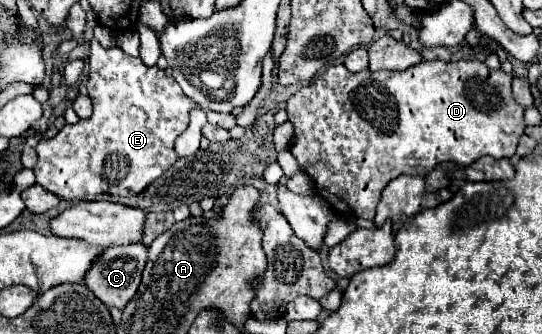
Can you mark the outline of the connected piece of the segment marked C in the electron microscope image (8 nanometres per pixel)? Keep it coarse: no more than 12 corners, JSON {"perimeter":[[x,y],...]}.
{"perimeter":[[146,246],[108,248],[84,284],[122,308],[138,290]]}

